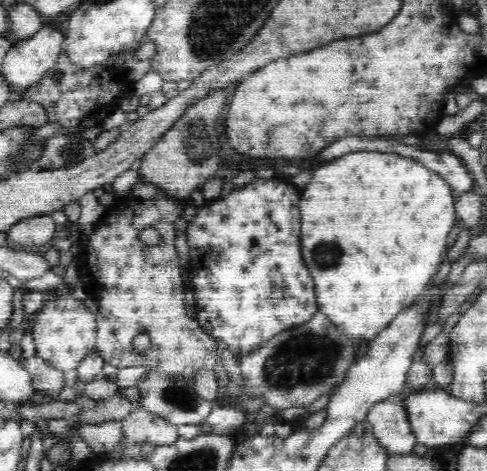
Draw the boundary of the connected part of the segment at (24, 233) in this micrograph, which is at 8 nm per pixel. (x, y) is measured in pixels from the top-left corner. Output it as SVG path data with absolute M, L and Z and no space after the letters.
M45 213L18 220L7 233L16 244L38 247L53 242L58 229L50 214Z

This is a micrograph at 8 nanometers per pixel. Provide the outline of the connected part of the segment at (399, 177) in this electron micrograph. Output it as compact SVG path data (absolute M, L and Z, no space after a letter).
M350 152L344 158L338 158L330 164L324 164L314 170L312 180L302 192L302 202L299 204L302 230L302 257L314 272L315 294L319 311L323 312L336 326L338 332L348 335L351 338L364 338L371 341L386 326L390 324L392 318L398 311L404 310L406 306L414 303L418 294L422 294L432 282L432 276L437 272L439 265L443 261L442 252L446 253L448 232L456 224L456 212L454 212L454 198L452 198L452 188L450 184L440 176L434 174L430 168L422 166L414 158L398 156L398 154L388 154L388 152Z

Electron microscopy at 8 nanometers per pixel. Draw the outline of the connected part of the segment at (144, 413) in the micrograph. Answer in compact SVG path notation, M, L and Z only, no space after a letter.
M139 406L122 418L125 442L172 444L178 436L178 427L157 412Z

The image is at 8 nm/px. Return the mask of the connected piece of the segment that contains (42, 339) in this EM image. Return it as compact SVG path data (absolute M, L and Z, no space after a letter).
M58 295L48 299L33 317L35 325L32 328L32 334L36 349L35 355L43 358L46 363L50 364L51 368L63 375L76 369L79 363L95 350L96 323L94 314L90 313L84 305L84 302L70 296Z

